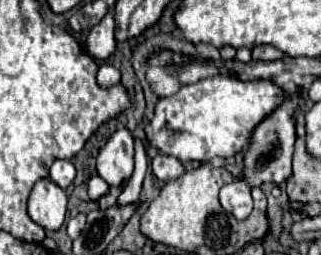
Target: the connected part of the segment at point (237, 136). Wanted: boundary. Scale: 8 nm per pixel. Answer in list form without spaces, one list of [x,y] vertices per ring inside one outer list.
[[[233,74],[185,84],[173,96],[157,102],[155,116],[145,128],[147,140],[163,154],[175,156],[181,162],[235,156],[249,142],[255,126],[283,104],[283,94],[283,88],[271,80],[239,80]]]

